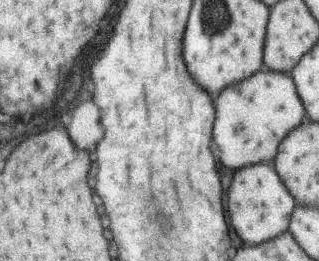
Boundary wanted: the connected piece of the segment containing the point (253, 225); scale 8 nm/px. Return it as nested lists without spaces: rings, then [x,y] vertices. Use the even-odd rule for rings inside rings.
[[[273,163],[242,168],[234,174],[227,192],[227,208],[231,208],[231,224],[245,244],[261,244],[275,239],[290,227],[296,202],[279,178]]]

